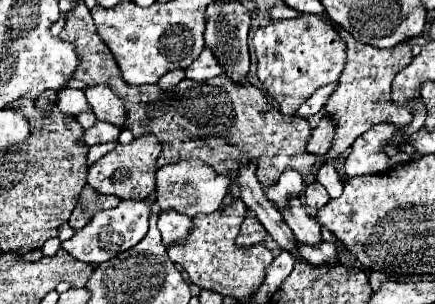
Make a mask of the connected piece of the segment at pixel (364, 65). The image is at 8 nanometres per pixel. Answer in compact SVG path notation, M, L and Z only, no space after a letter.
M340 30L342 40L348 46L348 64L340 76L338 90L330 96L330 102L324 106L326 116L334 122L336 134L332 140L332 146L328 154L322 158L322 162L330 162L340 158L358 136L362 136L366 130L370 130L376 124L390 122L394 126L406 126L412 122L412 106L394 106L390 96L392 80L398 72L402 72L414 58L412 48L408 42L402 42L394 46L392 50L380 50L370 44L362 44L356 38L352 38L346 30Z

